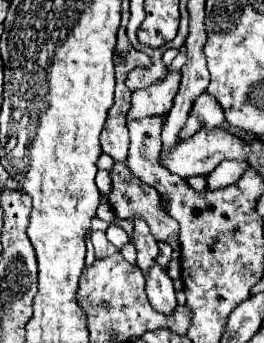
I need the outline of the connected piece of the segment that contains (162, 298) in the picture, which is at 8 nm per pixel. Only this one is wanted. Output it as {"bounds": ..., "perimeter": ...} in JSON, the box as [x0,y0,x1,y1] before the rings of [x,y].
{"bounds":[146,264,176,316],"perimeter":[[[154,264],[154,268],[150,268],[150,276],[146,278],[146,296],[156,312],[166,314],[166,316],[174,314],[176,294],[172,288],[172,280],[156,264]]]}

